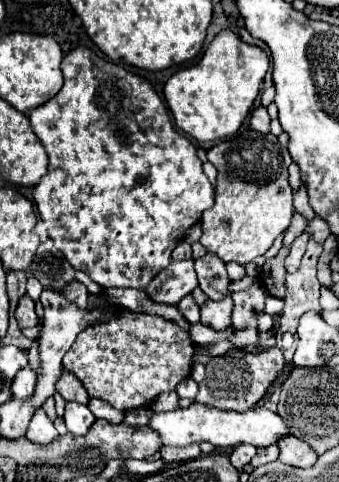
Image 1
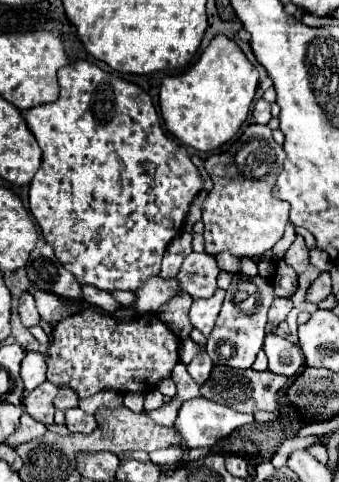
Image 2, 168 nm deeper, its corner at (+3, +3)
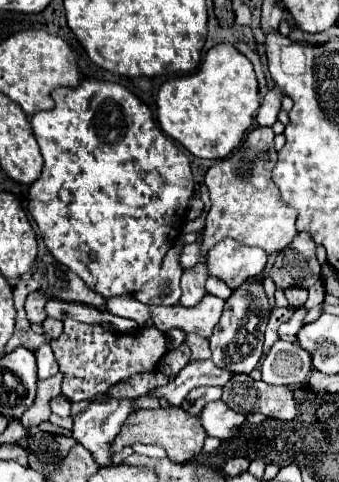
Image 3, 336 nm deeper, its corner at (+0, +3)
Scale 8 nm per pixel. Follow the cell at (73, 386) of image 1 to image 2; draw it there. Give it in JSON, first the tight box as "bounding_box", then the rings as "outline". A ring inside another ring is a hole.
{"bounding_box":[54,385,78,411],"outline":[[[60,385],[58,387],[58,395],[54,399],[54,405],[56,405],[56,409],[62,409],[62,411],[66,411],[70,407],[78,407],[78,395],[76,395],[76,391]]]}

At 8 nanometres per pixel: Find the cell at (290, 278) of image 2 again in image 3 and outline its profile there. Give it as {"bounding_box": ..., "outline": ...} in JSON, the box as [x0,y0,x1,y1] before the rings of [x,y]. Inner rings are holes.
{"bounding_box":[285,287,307,307],"outline":[[[291,287],[291,291],[285,291],[285,297],[291,307],[303,307],[303,303],[307,301],[307,291],[303,291],[301,287]]]}

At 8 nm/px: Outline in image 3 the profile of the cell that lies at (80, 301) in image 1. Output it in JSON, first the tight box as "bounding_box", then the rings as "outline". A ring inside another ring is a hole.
{"bounding_box":[107,295,153,327],"outline":[[[131,295],[107,299],[107,311],[113,315],[119,315],[119,317],[125,317],[125,319],[133,319],[139,327],[151,327],[153,325],[149,307],[131,299]]]}

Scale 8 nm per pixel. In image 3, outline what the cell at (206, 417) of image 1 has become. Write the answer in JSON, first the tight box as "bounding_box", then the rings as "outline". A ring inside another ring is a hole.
{"bounding_box":[199,399,245,439],"outline":[[[221,399],[215,403],[207,403],[207,407],[199,417],[207,435],[217,439],[229,439],[229,431],[241,427],[245,421],[243,413],[229,409]]]}

